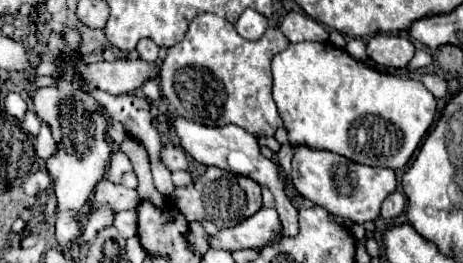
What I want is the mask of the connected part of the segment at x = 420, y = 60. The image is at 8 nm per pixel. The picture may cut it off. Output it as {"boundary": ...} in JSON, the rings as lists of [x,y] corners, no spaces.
{"boundary":[[[416,51],[414,59],[408,63],[408,67],[406,67],[406,69],[410,69],[410,71],[416,71],[416,69],[422,69],[422,67],[430,65],[430,61],[432,61],[430,53],[426,53],[426,51]]]}

